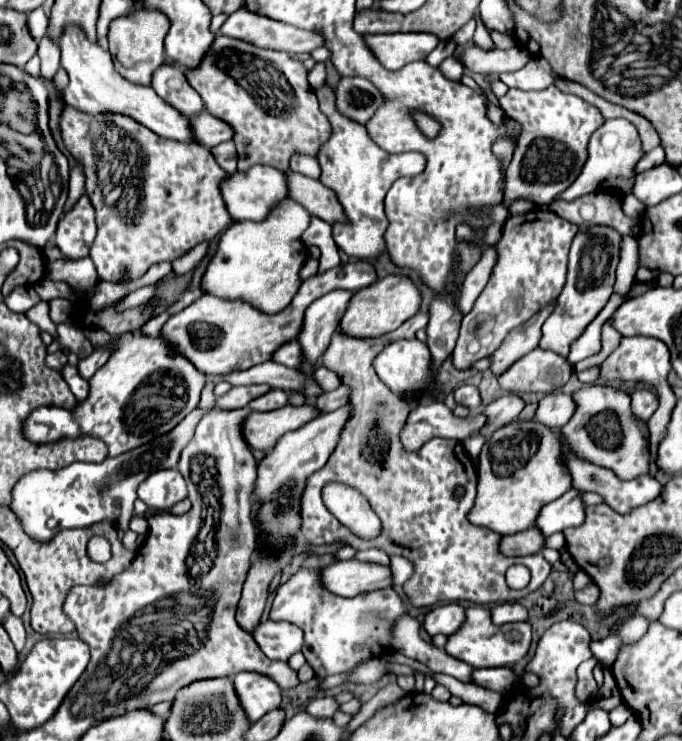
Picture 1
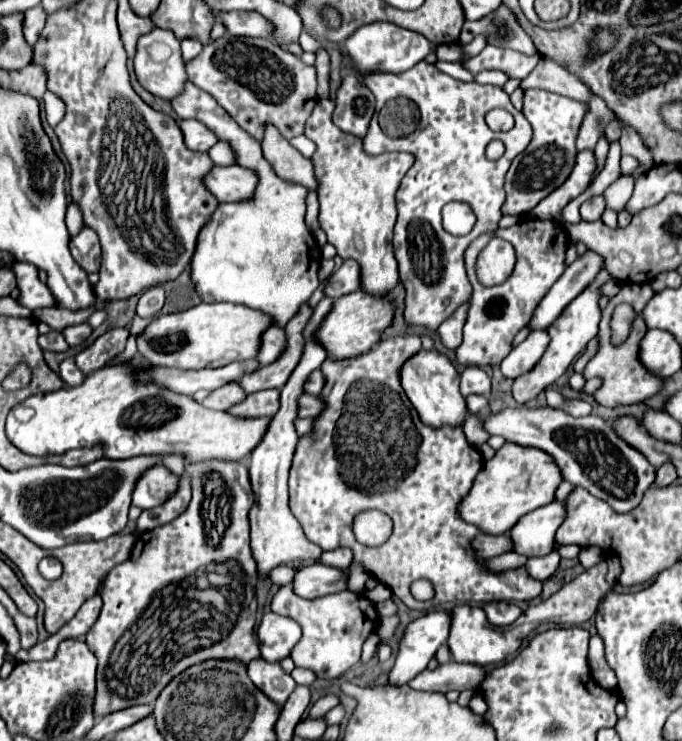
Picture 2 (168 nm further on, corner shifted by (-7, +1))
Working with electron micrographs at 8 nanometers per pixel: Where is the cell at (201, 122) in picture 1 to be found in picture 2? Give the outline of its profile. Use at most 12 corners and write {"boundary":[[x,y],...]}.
{"boundary":[[180,121],[186,147],[208,151],[218,141],[200,121]]}

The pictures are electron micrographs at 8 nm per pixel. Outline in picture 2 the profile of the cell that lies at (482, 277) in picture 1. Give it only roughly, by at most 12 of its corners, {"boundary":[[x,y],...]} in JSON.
{"boundary":[[468,303],[438,327],[442,345],[456,351]]}

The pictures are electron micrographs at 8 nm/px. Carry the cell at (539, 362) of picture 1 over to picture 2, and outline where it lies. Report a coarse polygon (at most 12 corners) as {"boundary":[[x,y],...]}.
{"boundary":[[530,331],[502,361],[504,377],[528,373],[546,351],[548,331]]}

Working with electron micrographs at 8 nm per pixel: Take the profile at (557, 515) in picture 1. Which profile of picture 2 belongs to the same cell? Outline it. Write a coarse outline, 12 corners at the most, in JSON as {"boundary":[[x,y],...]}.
{"boundary":[[552,501],[508,531],[512,551],[528,559],[554,551],[566,509]]}

